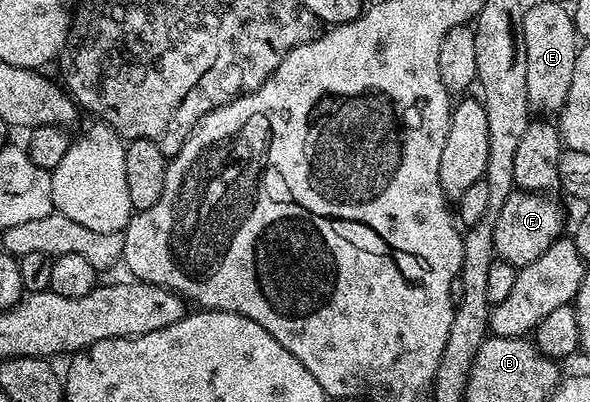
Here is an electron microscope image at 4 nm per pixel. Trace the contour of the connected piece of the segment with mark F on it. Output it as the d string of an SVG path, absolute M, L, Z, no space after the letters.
M514 189L507 200L503 200L499 220L495 220L495 255L500 261L520 268L531 264L531 260L539 260L539 256L565 233L565 210L553 196Z

